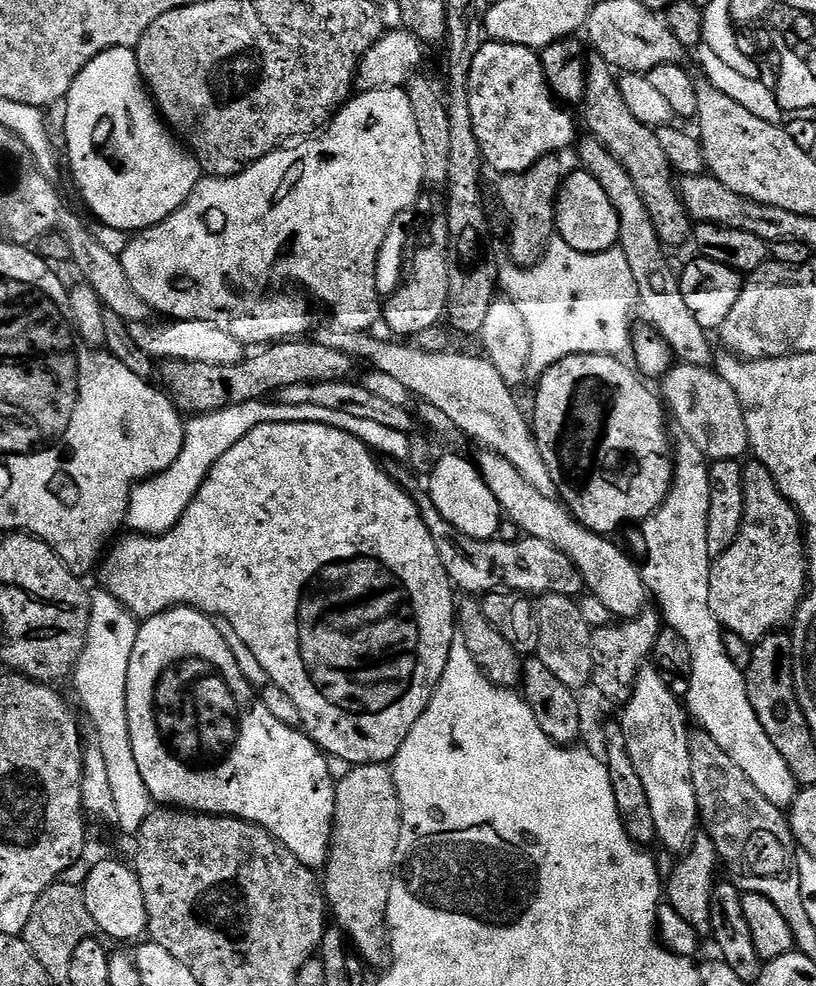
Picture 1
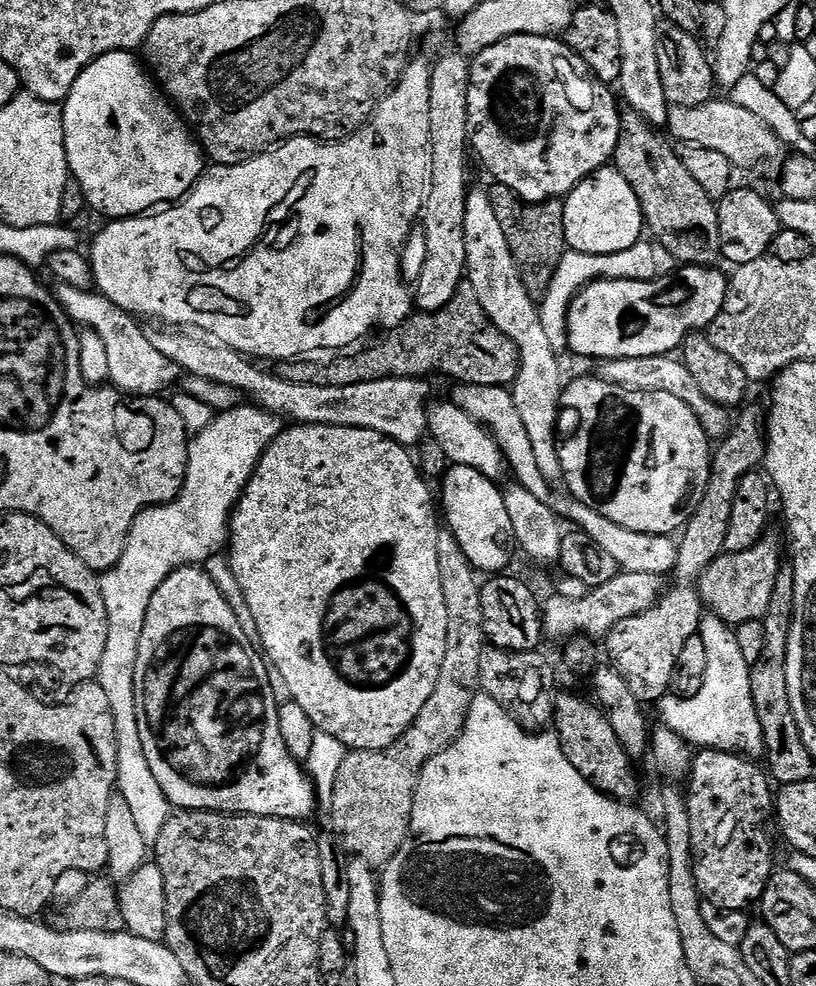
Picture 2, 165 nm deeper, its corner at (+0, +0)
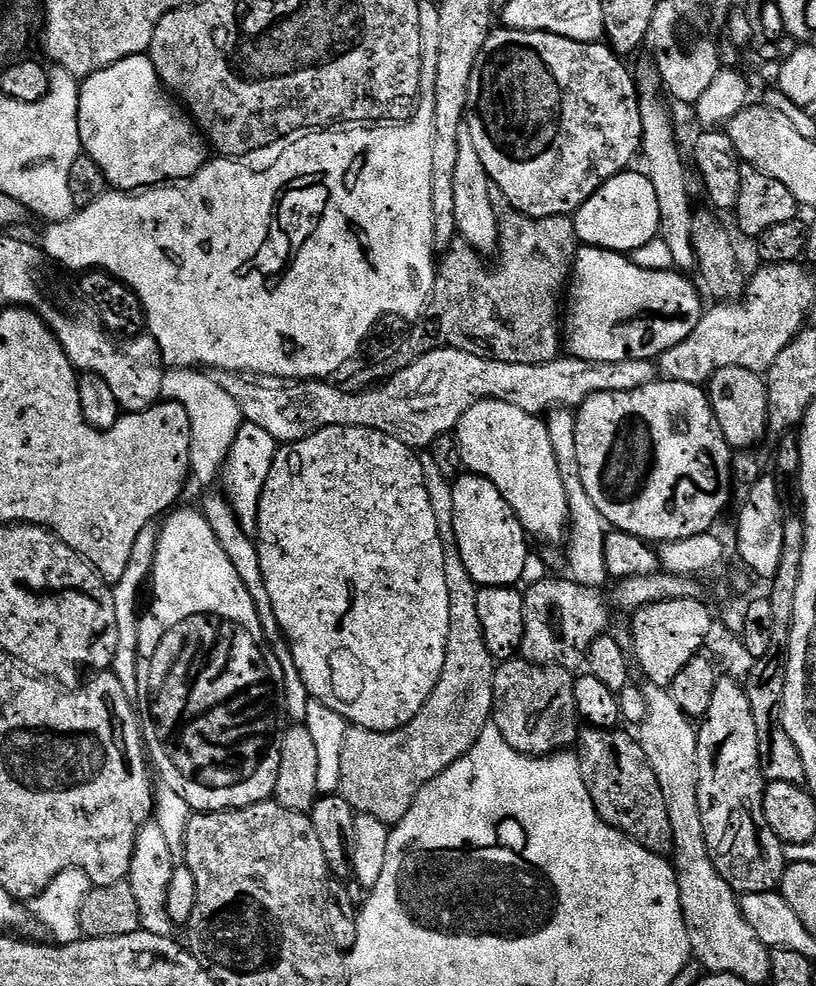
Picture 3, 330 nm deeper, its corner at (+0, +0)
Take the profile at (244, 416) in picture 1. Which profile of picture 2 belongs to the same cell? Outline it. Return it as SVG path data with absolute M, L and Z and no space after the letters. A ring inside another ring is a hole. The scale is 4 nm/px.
M245 402L240 407L213 415L210 426L206 430L195 433L188 446L188 469L184 485L178 495L169 504L159 504L153 508L142 510L138 518L134 518L134 526L130 526L130 534L126 542L126 550L115 568L100 576L102 586L102 602L106 602L106 618L108 619L108 638L106 654L102 656L98 682L102 690L106 690L106 698L110 701L110 710L114 714L114 726L118 738L118 787L119 799L130 805L138 830L149 846L158 842L162 828L166 826L170 815L170 805L166 794L162 794L162 786L150 771L150 762L146 762L146 750L142 750L142 738L138 731L138 702L134 686L134 670L138 666L138 646L142 642L142 626L146 626L146 614L150 610L150 598L154 598L154 590L170 578L179 568L204 566L212 556L221 555L227 549L230 539L232 511L246 490L262 454L278 438L278 434L286 427L285 421L273 412L253 406Z

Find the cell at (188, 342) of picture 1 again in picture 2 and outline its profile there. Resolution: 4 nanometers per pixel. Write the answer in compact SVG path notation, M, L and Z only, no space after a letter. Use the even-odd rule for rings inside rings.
M57 283L54 295L73 324L87 326L99 334L102 342L106 342L106 350L110 353L111 387L119 388L130 396L154 396L160 390L156 388L171 382L173 364L162 358L162 354L158 354L150 342L146 342L143 327L139 323L132 324L133 317L129 313L123 312L96 290L75 289L74 286Z

